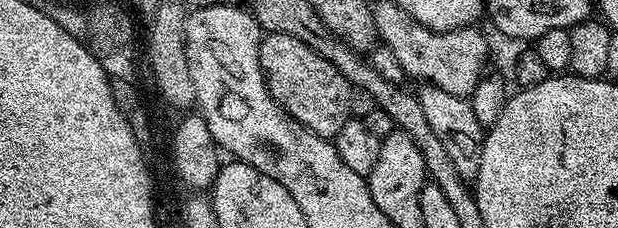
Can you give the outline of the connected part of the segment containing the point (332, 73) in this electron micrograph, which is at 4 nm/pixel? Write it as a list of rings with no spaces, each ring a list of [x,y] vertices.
[[[283,32],[265,33],[260,42],[260,66],[270,96],[293,120],[300,122],[303,128],[312,130],[325,140],[333,141],[334,136],[340,134],[340,126],[351,120],[355,89],[348,82],[348,78],[344,78],[344,74],[340,74],[340,70],[336,70],[336,66],[328,62],[328,58],[324,58],[319,52],[300,42],[300,38],[292,38],[292,34]]]

